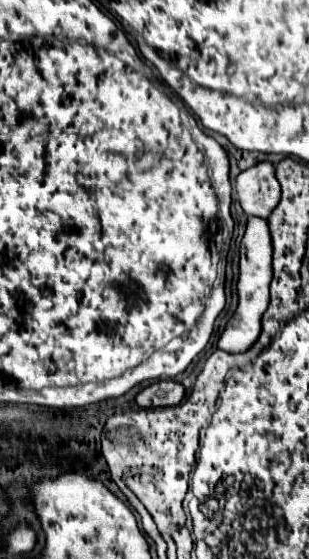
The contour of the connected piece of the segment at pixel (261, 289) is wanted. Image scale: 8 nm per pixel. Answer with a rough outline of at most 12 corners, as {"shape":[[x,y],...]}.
{"shape":[[250,217],[240,243],[238,309],[218,349],[242,353],[270,301],[268,223]]}

